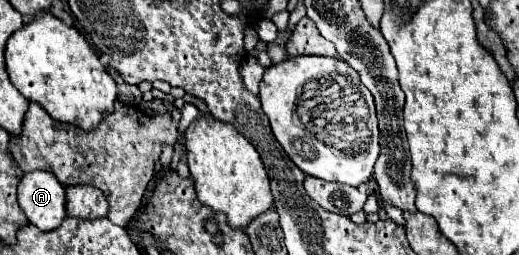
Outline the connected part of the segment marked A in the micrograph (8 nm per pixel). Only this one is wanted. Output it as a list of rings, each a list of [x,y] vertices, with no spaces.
[[[44,170],[22,176],[18,184],[18,204],[26,218],[40,230],[58,228],[66,216],[64,186]]]

